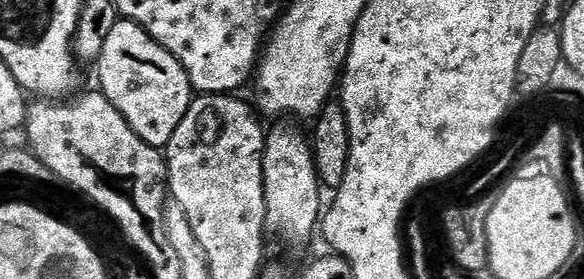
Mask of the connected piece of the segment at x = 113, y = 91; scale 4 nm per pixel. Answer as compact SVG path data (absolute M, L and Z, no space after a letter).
M121 18L114 29L110 29L110 37L106 37L106 45L102 45L102 53L95 60L94 67L100 78L99 90L112 102L114 109L118 109L122 117L126 117L130 129L134 129L134 133L138 133L138 137L142 137L142 141L146 141L151 147L167 148L170 137L174 137L174 129L178 129L182 117L186 117L188 106L194 98L192 84L180 62L162 45L158 45L154 37L146 34L143 27L139 27L131 19Z

